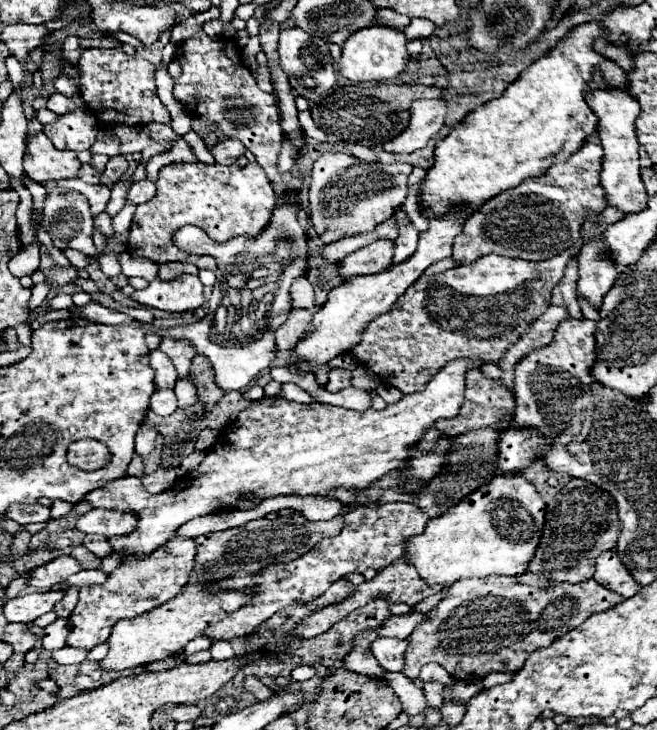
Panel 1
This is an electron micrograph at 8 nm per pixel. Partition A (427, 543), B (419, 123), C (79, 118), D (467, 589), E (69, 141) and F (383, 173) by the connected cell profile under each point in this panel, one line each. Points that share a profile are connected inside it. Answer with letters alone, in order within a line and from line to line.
A
B
C E
D
F

